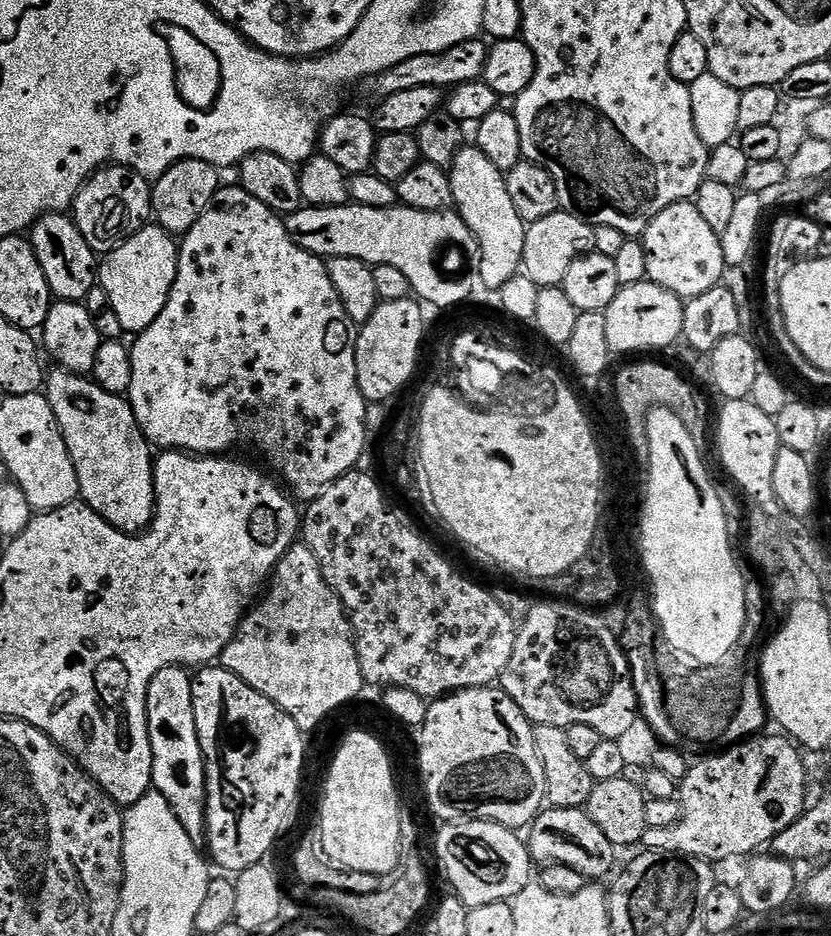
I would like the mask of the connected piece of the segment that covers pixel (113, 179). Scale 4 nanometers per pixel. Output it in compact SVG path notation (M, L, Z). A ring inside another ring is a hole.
M111 163L93 172L80 187L70 215L93 252L110 253L153 219L152 184L134 169Z

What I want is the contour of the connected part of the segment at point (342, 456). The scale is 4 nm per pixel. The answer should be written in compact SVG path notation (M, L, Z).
M221 186L210 206L206 206L206 214L194 222L191 230L179 241L178 247L178 274L174 278L170 298L162 314L158 314L158 318L154 318L154 322L150 322L150 326L146 326L146 330L130 344L134 371L126 399L134 410L134 418L142 434L153 449L191 452L193 456L218 456L231 453L231 448L253 448L258 455L268 459L269 466L273 468L271 471L297 501L317 500L334 481L355 469L356 463L366 453L364 443L370 436L367 422L370 404L364 399L356 377L354 325L342 306L342 298L338 298L338 290L334 290L334 282L330 282L327 263L295 244L283 219L272 212L270 206L262 206L254 194L239 186Z

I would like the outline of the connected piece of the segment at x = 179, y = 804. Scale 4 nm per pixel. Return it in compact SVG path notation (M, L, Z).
M178 664L158 670L158 674L150 678L146 694L146 722L152 751L152 788L170 802L174 818L182 822L182 830L186 830L186 834L190 834L193 842L200 846L205 843L208 831L208 787L194 718L193 679L193 673Z

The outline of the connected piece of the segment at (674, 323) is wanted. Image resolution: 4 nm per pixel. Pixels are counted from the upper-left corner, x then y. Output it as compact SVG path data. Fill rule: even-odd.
M645 282L643 284L626 284L621 287L620 292L614 298L614 302L610 302L608 311L604 313L606 318L606 338L610 338L610 346L612 347L613 353L620 354L620 352L644 352L640 354L648 354L651 348L668 348L675 340L681 339L684 330L684 306L685 301L681 297L675 296L670 290L666 290L662 286L651 282Z

